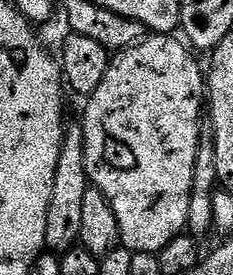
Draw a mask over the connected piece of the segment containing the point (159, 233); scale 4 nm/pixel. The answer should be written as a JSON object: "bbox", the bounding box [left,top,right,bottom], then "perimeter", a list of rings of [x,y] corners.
{"bbox":[79,33,207,254],"perimeter":[[[150,33],[139,44],[120,51],[110,61],[103,84],[99,84],[99,88],[88,95],[85,119],[79,122],[85,137],[85,167],[89,185],[103,192],[111,208],[115,208],[122,247],[132,254],[160,254],[167,244],[171,244],[171,240],[186,233],[189,224],[207,78],[202,63],[200,66],[193,59],[194,51],[178,38],[173,34]]]}

